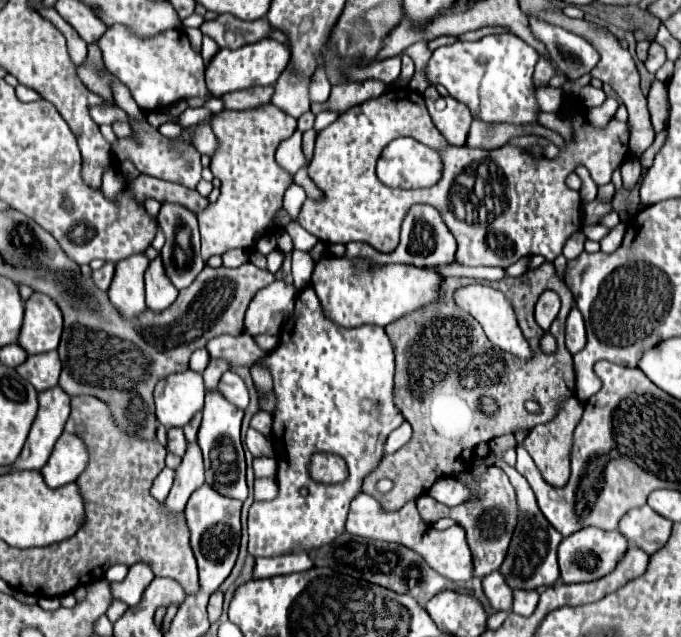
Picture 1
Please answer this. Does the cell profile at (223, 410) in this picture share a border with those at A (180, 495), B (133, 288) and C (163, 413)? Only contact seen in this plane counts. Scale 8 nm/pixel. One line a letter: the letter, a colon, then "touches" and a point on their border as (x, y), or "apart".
A: touches (202, 461)
B: apart
C: touches (204, 400)

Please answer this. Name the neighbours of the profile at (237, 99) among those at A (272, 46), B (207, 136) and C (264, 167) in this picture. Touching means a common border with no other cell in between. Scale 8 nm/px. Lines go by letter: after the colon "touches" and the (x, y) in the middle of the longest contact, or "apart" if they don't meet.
A: touches (246, 88)
B: apart
C: touches (247, 108)

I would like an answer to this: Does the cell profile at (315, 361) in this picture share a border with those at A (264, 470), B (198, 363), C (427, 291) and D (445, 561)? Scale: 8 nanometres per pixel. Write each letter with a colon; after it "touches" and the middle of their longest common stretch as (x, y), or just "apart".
A: touches (276, 466)
B: apart
C: touches (333, 321)
D: touches (349, 509)

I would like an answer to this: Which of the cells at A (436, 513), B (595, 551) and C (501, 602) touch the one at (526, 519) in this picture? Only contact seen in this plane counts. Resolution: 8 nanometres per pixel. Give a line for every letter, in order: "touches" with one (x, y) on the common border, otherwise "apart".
A: touches (517, 522)
B: touches (557, 560)
C: touches (505, 579)

